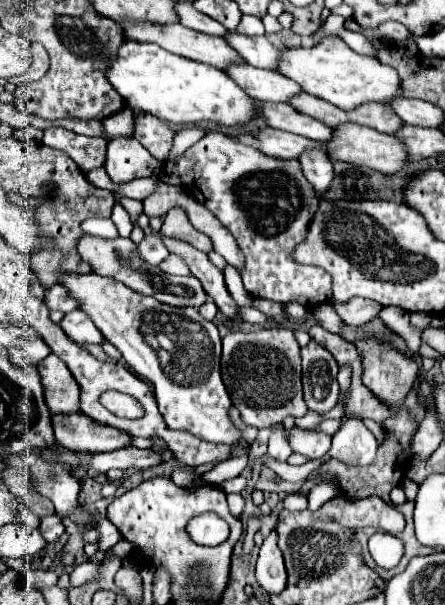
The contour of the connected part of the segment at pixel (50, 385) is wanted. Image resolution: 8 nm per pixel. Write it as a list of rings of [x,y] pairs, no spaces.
[[[49,354],[37,366],[37,370],[51,414],[79,412],[79,386],[65,362],[59,360],[55,354]]]

